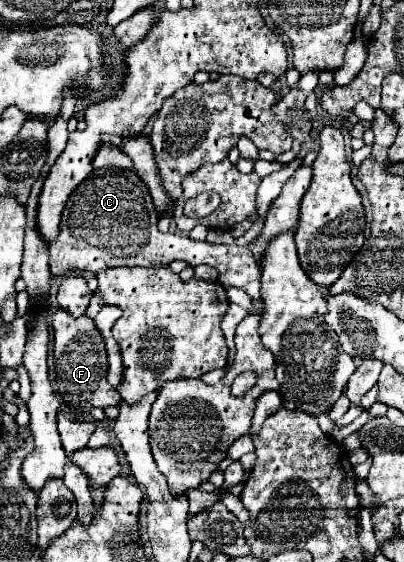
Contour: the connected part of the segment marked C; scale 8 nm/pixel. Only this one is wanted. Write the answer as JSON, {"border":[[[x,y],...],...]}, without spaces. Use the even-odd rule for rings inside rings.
{"border":[[[95,169],[69,197],[59,233],[51,241],[51,275],[61,277],[73,271],[99,273],[109,267],[165,267],[171,261],[185,261],[191,267],[201,263],[219,271],[219,283],[223,287],[239,287],[255,301],[255,313],[259,315],[261,293],[259,277],[261,269],[255,265],[251,251],[239,245],[213,245],[207,241],[193,241],[187,235],[167,235],[157,229],[159,215],[147,185],[135,171],[123,169]]]}

